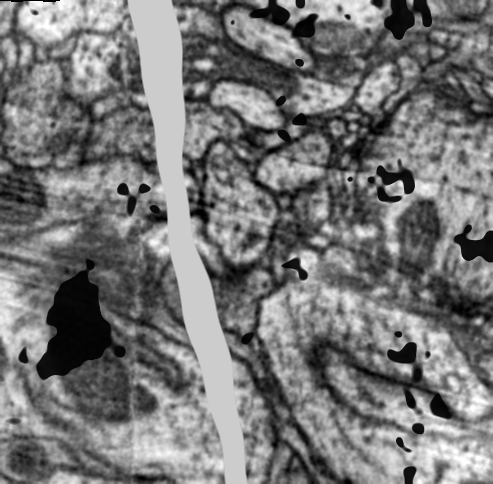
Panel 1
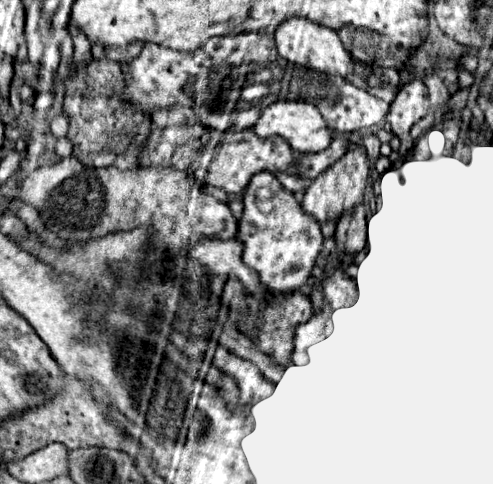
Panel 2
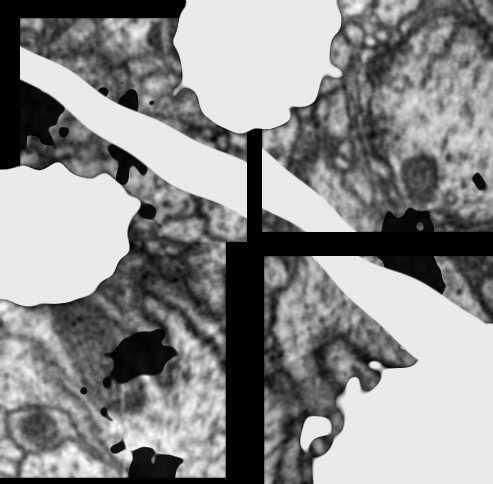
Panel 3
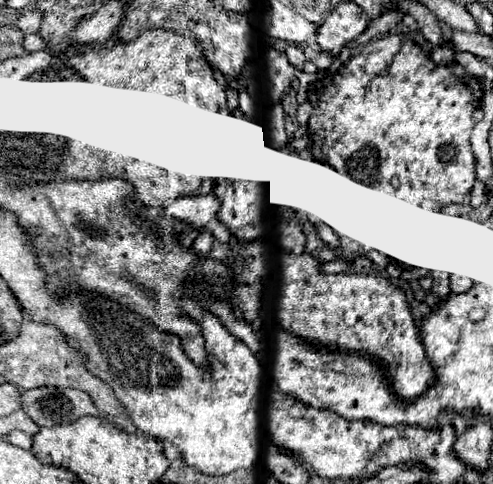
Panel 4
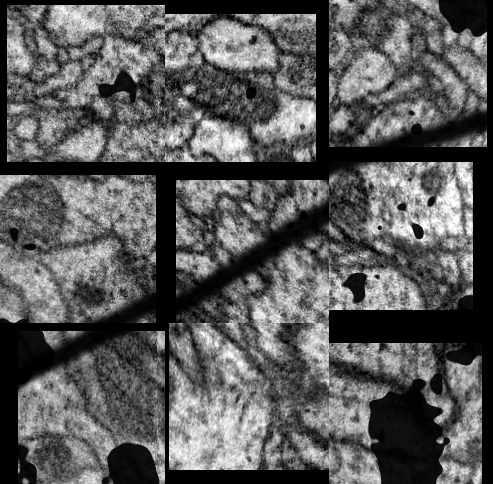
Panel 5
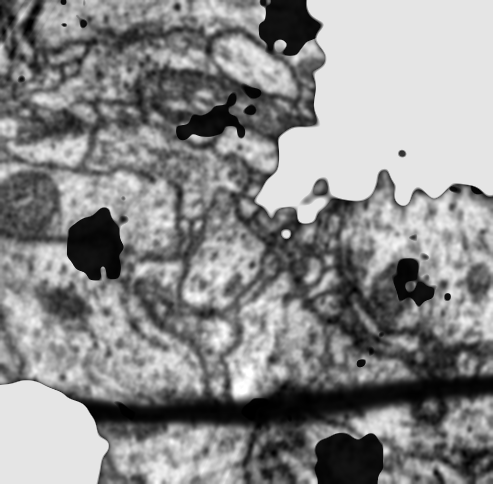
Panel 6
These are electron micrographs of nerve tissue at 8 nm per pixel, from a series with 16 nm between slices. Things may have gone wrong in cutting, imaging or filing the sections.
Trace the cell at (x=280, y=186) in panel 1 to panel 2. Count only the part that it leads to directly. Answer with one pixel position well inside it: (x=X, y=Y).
(x=343, y=187)

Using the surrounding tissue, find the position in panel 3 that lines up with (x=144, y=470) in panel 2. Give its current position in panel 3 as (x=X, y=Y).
(x=83, y=431)

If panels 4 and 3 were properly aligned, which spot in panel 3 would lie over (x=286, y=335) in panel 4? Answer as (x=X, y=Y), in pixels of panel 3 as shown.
(x=346, y=343)

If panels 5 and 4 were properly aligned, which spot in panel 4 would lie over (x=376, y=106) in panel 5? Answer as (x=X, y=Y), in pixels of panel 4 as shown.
(x=355, y=48)

